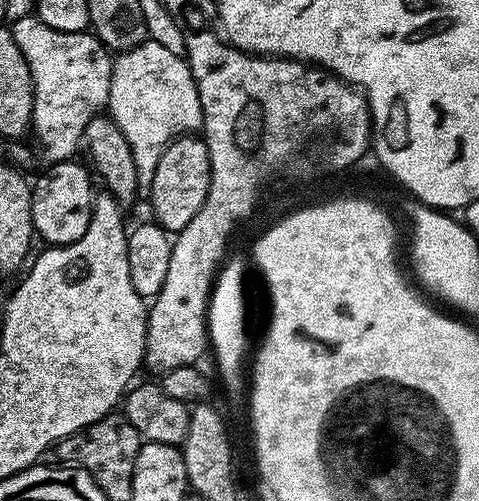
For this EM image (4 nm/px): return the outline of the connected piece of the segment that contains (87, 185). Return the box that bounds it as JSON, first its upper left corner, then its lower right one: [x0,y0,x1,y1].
[32,159,94,246]

